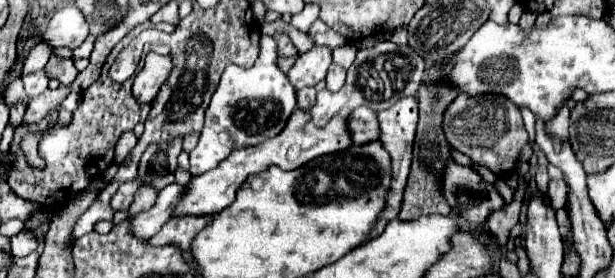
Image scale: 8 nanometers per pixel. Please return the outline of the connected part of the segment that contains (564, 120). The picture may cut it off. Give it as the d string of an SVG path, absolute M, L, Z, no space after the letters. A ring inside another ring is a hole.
M564 104L558 116L548 122L548 132L552 132L552 136L560 136L562 140L568 140L568 122L570 122L570 110Z

